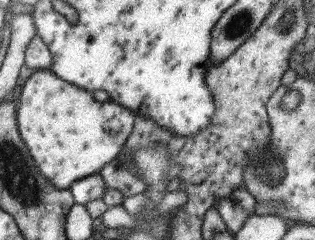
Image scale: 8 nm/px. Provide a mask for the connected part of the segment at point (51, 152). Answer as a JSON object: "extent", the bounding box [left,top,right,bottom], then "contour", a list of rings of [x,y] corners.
{"extent":[16,70,135,189],"contour":[[[36,70],[21,87],[16,109],[18,133],[24,145],[28,147],[30,157],[34,159],[34,165],[38,167],[40,175],[43,175],[44,179],[52,183],[56,189],[66,189],[82,177],[98,174],[102,167],[117,157],[131,133],[135,115],[130,108],[110,99],[105,102],[94,100],[91,92],[58,79],[49,70]]]}

